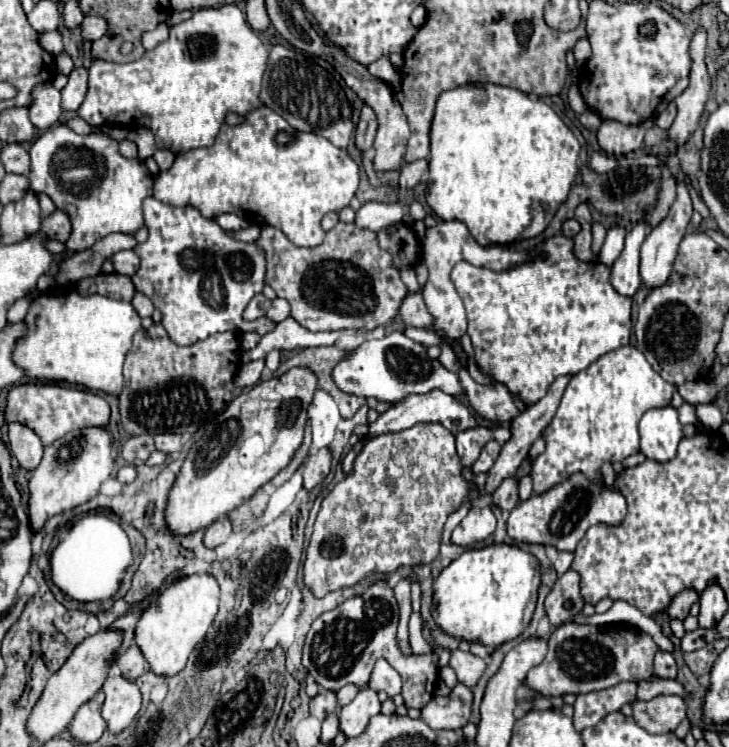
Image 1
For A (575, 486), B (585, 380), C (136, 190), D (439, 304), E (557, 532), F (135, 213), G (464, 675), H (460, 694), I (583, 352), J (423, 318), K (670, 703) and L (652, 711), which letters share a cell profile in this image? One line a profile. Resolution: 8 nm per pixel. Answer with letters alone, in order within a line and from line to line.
A E
B
C F
D
G
H
I
J
K L

